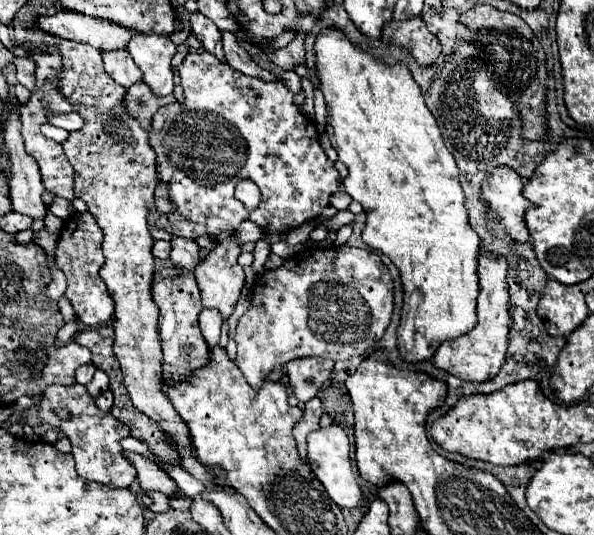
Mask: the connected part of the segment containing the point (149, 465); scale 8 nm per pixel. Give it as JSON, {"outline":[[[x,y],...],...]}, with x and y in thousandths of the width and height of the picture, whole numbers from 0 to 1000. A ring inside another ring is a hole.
{"outline":[[[210,845],[210,856],[227,871],[231,879],[231,897],[237,905],[237,916],[241,920],[251,920],[251,916],[268,916],[281,927],[288,927],[295,916],[298,916],[298,905],[295,897],[274,882],[258,860],[237,852],[237,849],[227,849],[227,845]]]}

